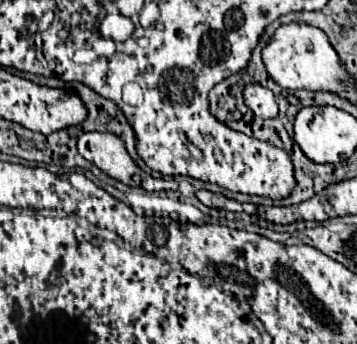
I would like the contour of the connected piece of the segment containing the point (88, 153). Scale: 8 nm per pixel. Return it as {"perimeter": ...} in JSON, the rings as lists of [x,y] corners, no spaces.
{"perimeter":[[[83,133],[77,141],[77,149],[87,161],[97,165],[103,173],[107,173],[109,177],[129,187],[145,185],[145,189],[151,187],[151,191],[171,189],[171,179],[165,181],[165,179],[153,179],[147,175],[143,177],[143,171],[133,163],[121,139],[115,139],[115,135]]]}

